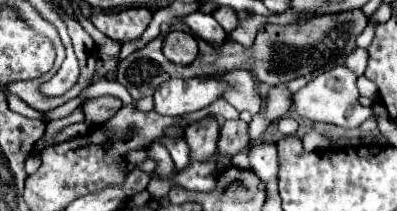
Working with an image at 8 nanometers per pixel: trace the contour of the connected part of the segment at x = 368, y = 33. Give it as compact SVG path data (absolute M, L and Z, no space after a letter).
M369 23L364 31L356 38L356 45L359 48L367 48L370 43L372 42L372 39L374 38L374 29L375 25L372 23Z

